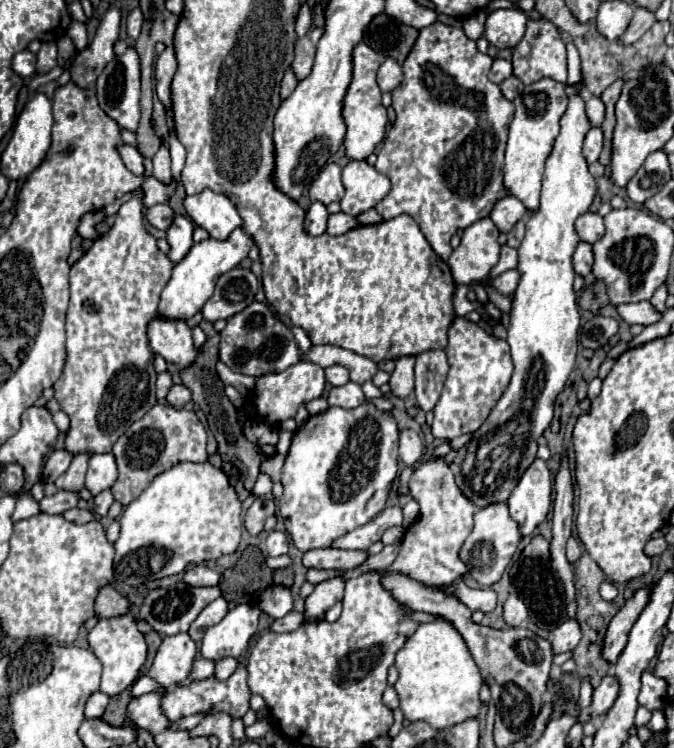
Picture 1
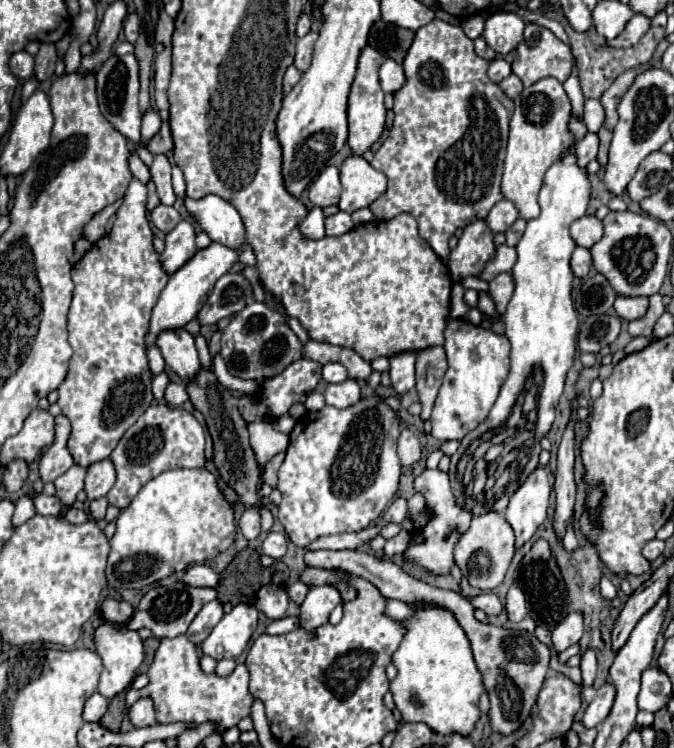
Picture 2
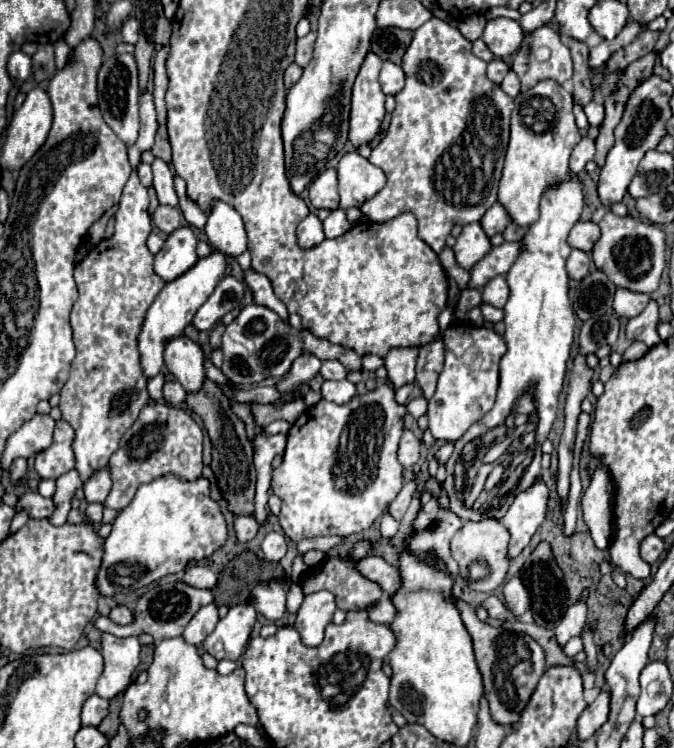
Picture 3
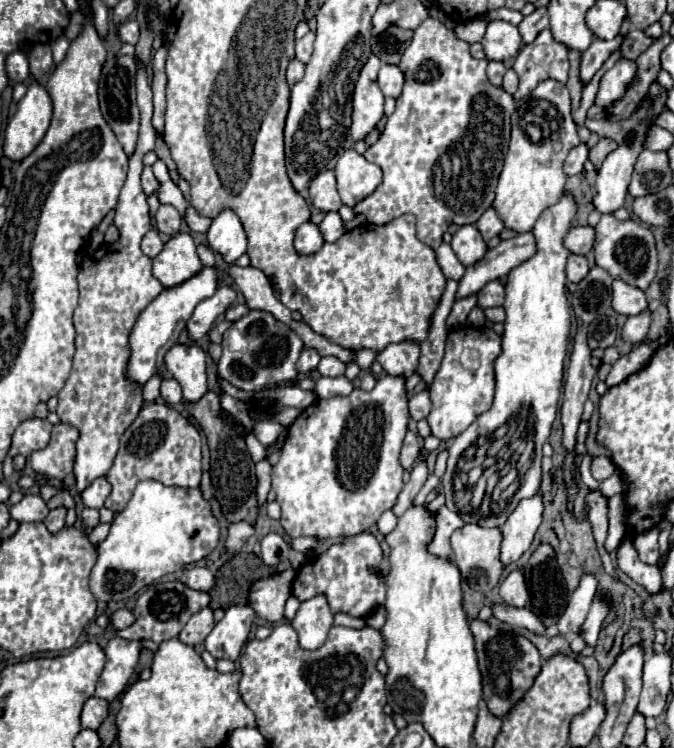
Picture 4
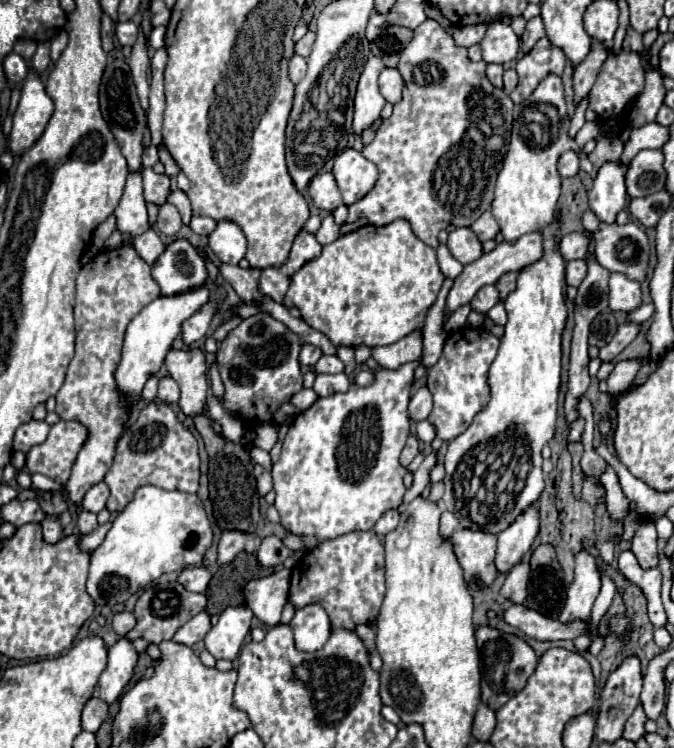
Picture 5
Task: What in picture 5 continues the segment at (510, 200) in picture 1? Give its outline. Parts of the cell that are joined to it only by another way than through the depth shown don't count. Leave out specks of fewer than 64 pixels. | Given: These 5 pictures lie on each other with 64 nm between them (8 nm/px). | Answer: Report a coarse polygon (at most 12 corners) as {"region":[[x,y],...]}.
{"region":[[490,210],[470,228],[480,242],[492,240],[500,232]]}

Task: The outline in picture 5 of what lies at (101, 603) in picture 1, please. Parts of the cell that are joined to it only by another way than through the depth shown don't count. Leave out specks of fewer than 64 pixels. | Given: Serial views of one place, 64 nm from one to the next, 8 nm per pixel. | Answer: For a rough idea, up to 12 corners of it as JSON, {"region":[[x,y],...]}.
{"region":[[130,612],[114,616],[112,628],[118,636],[126,636],[136,626]]}

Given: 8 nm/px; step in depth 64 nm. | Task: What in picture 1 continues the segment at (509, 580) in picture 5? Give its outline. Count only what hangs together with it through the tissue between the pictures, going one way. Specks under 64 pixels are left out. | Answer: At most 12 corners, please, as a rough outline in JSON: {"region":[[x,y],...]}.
{"region":[[510,594],[504,604],[508,626],[520,626],[528,608],[520,596]]}

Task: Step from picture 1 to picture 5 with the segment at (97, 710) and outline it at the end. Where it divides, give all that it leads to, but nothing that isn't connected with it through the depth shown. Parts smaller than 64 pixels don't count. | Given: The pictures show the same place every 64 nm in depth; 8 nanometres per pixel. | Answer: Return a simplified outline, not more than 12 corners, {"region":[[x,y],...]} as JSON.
{"region":[[90,698],[82,710],[82,728],[96,732],[108,716],[108,704]]}

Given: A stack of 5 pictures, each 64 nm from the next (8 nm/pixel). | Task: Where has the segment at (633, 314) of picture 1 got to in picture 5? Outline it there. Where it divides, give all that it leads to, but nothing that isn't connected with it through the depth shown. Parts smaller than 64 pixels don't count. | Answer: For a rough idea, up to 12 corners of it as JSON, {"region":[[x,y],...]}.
{"region":[[610,274],[608,306],[632,312],[642,302],[640,284]]}

